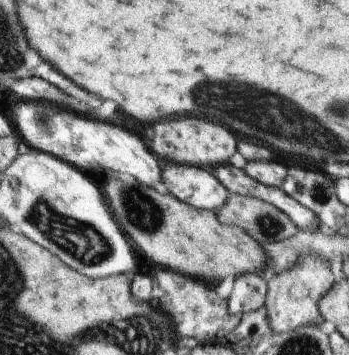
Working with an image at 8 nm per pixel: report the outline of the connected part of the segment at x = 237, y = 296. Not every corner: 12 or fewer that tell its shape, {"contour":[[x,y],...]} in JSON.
{"contour":[[245,273],[233,281],[227,313],[264,306],[266,281]]}

